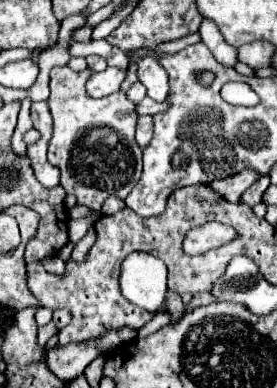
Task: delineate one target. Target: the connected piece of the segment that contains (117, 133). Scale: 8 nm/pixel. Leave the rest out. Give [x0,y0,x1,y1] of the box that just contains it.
[48,66,142,210]

